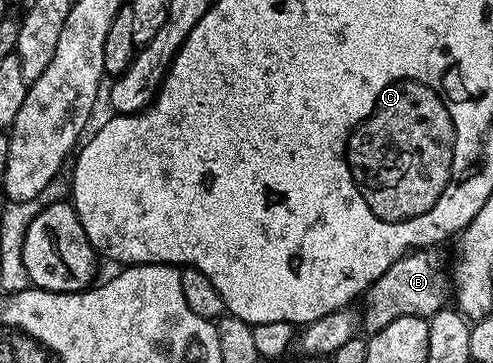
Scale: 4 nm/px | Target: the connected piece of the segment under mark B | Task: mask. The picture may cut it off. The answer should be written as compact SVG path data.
M417 249L404 255L378 281L368 288L363 296L362 327L368 333L386 329L390 321L398 321L398 317L422 317L431 319L438 312L445 310L450 299L450 279L446 274L446 263L440 260L439 250Z

